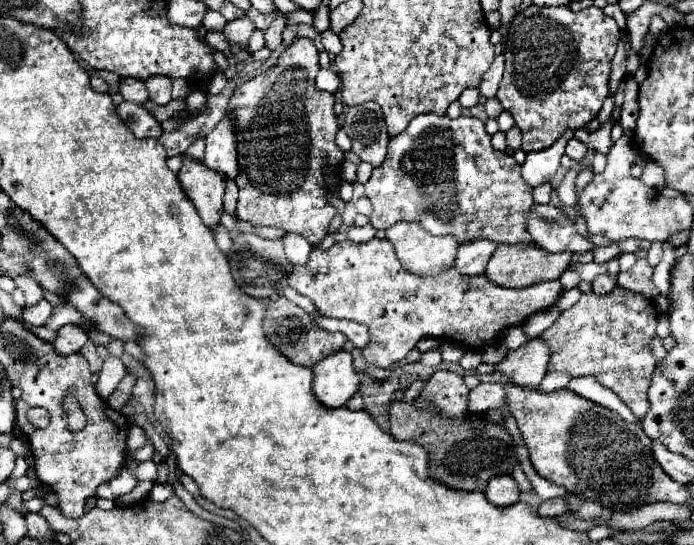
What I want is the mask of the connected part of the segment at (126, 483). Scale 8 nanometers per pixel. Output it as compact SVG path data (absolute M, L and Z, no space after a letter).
M127 469L121 471L121 477L115 477L113 481L107 481L105 485L99 485L97 497L101 499L119 499L121 495L129 493L137 485L137 477L133 477Z

